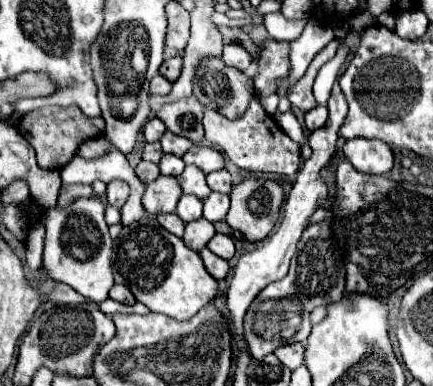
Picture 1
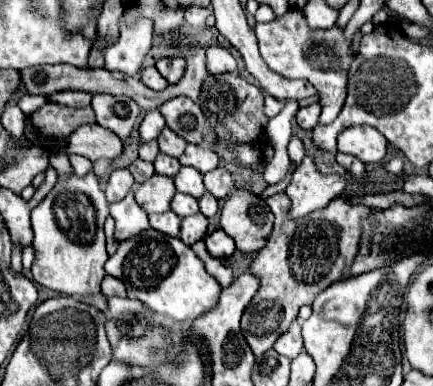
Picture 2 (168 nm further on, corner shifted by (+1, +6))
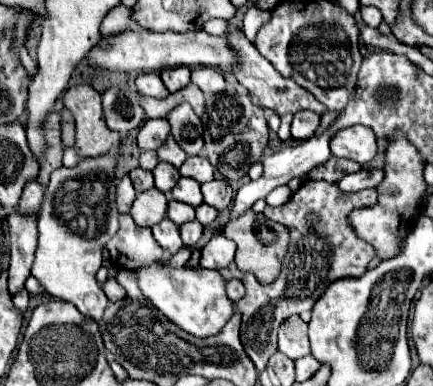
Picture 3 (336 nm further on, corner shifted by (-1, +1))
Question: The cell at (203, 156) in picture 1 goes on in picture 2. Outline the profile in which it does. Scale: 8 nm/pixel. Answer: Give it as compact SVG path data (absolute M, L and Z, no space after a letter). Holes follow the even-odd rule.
M188 144L186 152L180 156L180 164L182 166L192 166L198 172L206 174L206 172L218 168L218 154L212 148L208 148L208 146Z

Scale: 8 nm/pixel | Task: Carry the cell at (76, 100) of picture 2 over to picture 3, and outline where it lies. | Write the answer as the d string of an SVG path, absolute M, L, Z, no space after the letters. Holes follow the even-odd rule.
M88 83L74 85L62 95L64 107L76 119L74 151L80 157L100 157L120 145L120 135L110 131L102 117L102 95Z

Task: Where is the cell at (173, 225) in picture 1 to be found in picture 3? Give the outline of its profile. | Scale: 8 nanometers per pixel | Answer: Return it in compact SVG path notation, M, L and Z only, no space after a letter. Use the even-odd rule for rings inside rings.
M168 217L162 219L160 223L156 223L152 227L152 233L154 233L154 239L158 241L158 245L170 253L176 253L176 251L180 251L180 247L184 247L178 225L174 221L170 221Z

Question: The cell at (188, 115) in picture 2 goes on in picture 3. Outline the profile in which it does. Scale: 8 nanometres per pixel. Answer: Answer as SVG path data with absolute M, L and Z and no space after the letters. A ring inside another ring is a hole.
M180 103L168 113L168 123L172 127L172 137L176 143L188 153L188 155L200 155L204 149L204 139L202 139L202 121L196 117L192 107L188 103Z

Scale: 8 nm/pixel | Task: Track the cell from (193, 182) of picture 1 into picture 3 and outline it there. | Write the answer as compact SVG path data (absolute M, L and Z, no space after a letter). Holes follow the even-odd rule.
M180 177L180 181L176 183L176 187L172 189L172 197L176 201L188 203L192 207L198 207L202 203L202 193L200 193L200 183L192 181L188 177Z

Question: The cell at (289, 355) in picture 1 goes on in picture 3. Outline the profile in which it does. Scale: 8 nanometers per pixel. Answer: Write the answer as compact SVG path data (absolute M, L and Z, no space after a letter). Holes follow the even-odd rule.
M292 315L284 321L278 331L278 351L282 351L290 359L300 359L310 353L308 343L308 325L298 317Z

